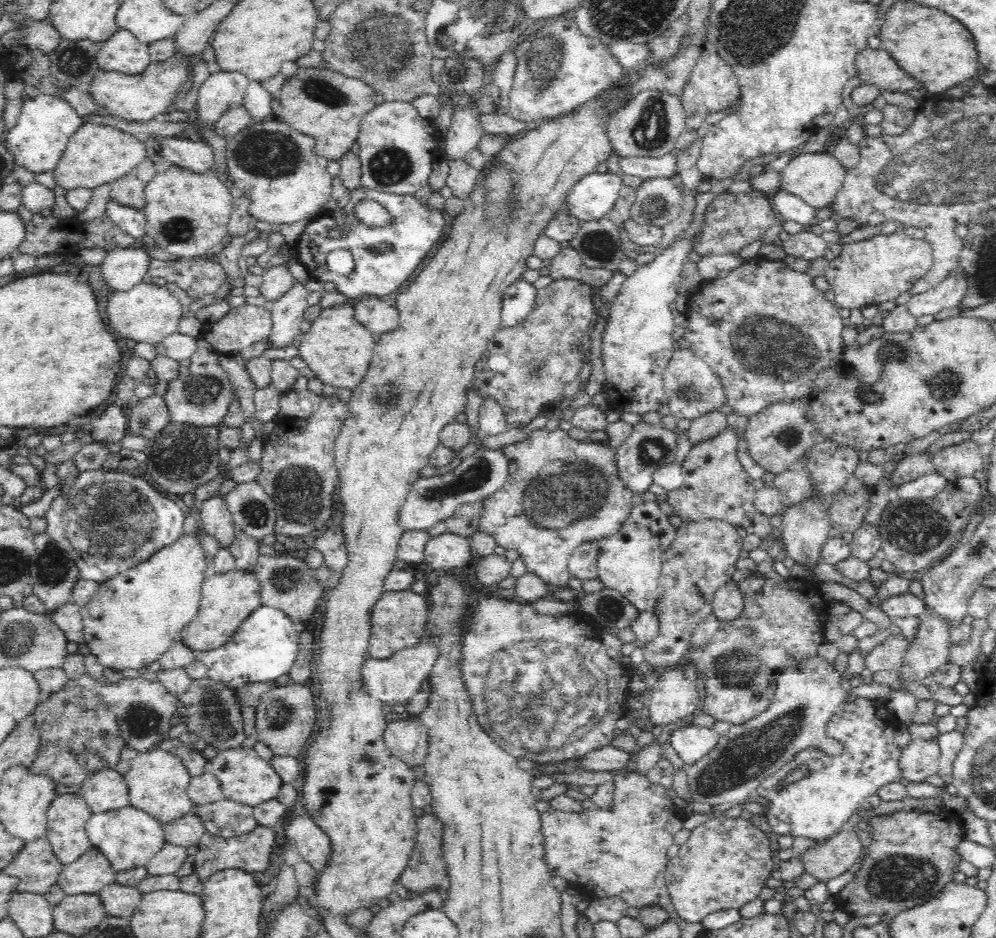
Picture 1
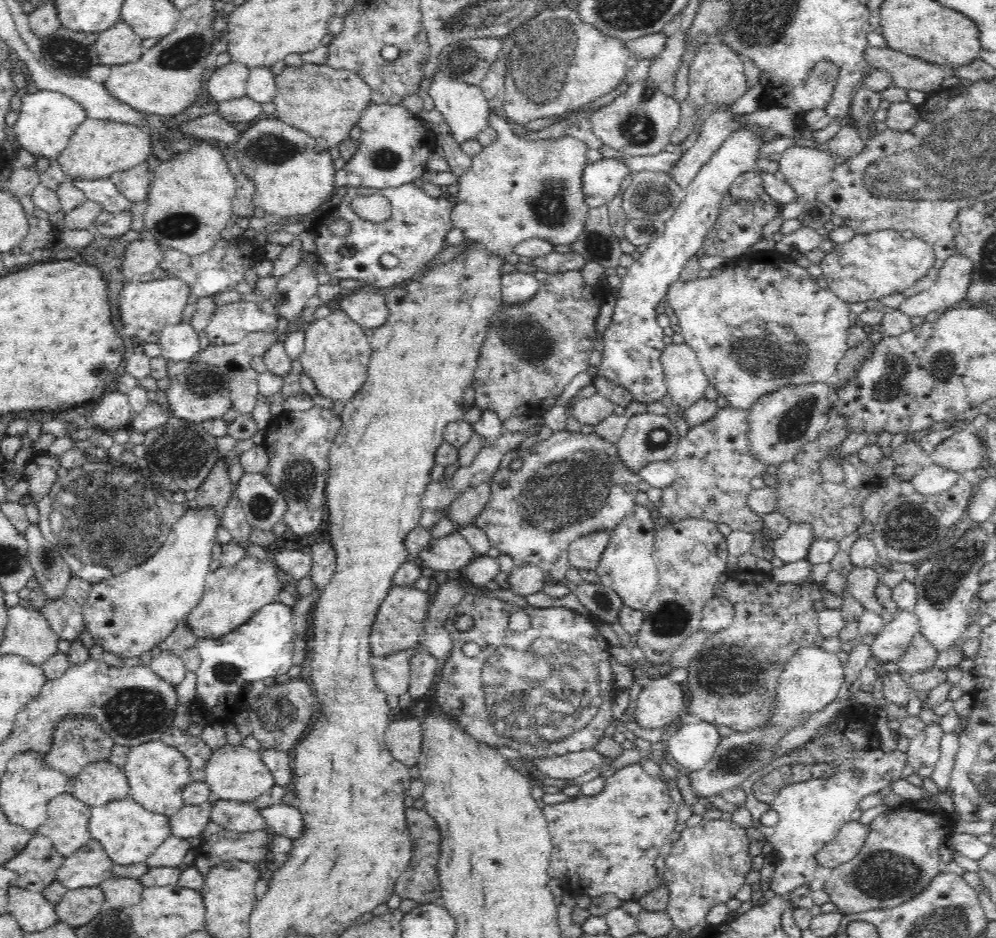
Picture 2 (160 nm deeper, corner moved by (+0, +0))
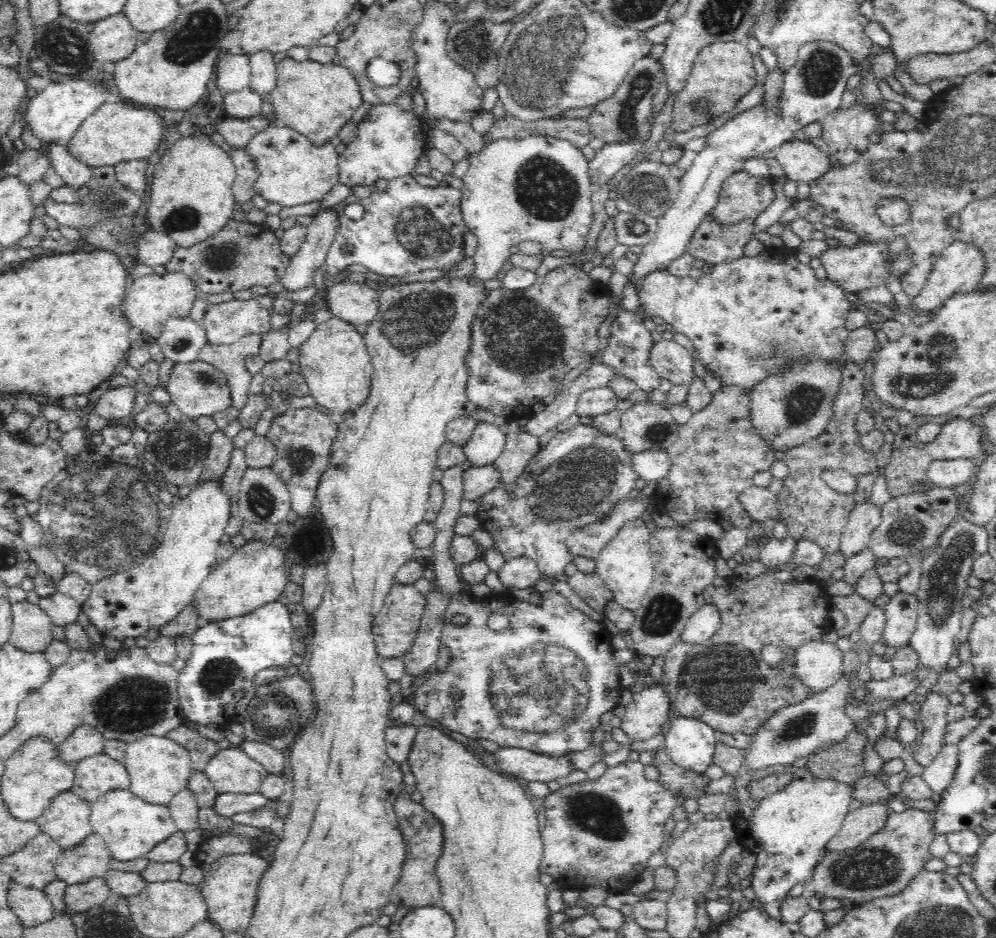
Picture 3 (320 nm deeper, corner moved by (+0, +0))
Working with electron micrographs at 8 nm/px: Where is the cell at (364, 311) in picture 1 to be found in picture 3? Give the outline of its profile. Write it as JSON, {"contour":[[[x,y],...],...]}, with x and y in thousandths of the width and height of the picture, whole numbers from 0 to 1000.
{"contour":[[[339,301],[327,307],[327,324],[335,338],[355,348],[371,345],[381,330],[381,306],[371,302]]]}

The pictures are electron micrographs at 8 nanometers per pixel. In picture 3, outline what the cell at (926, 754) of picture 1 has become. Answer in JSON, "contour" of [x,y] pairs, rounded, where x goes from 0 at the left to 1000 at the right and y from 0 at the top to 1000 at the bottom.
{"contour":[[[932,739],[925,746],[924,770],[928,776],[916,802],[924,817],[934,817],[948,795],[948,785],[953,774],[951,755],[954,752],[952,743],[945,740]]]}

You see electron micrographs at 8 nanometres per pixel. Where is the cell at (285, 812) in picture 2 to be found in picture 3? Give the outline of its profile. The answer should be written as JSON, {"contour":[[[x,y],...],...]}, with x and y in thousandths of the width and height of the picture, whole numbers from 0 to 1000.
{"contour":[[[260,844],[252,848],[219,846],[215,864],[222,870],[232,872],[238,866],[253,866],[261,864],[261,861],[272,861],[275,864],[275,875],[283,874],[281,868],[276,867],[277,859],[279,859],[278,852],[267,851]]]}

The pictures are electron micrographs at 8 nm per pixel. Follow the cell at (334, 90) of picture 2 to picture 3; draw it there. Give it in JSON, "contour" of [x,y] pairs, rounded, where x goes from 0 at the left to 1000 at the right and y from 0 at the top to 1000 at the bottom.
{"contour":[[[288,60],[278,67],[278,94],[271,103],[275,112],[272,126],[275,133],[287,133],[307,144],[313,154],[323,156],[339,145],[345,132],[363,113],[361,90],[347,71],[314,64],[297,66]]]}

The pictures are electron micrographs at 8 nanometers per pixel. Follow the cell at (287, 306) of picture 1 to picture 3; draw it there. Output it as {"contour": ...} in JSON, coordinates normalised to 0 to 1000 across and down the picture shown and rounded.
{"contour":[[[334,221],[322,223],[307,242],[307,257],[294,274],[290,274],[289,284],[281,299],[284,308],[292,314],[307,309],[315,301],[319,286],[326,280],[339,245],[338,228]]]}

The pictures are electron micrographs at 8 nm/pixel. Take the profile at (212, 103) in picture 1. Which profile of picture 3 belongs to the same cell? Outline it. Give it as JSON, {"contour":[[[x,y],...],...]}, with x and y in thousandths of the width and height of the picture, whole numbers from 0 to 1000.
{"contour":[[[225,55],[217,68],[216,95],[229,99],[242,98],[251,91],[252,70],[247,59]]]}

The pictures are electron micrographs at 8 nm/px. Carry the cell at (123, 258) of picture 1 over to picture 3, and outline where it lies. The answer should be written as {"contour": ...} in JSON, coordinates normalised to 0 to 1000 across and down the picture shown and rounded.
{"contour":[[[153,246],[147,247],[138,258],[138,281],[157,286],[171,279],[175,265],[175,258],[167,249]]]}

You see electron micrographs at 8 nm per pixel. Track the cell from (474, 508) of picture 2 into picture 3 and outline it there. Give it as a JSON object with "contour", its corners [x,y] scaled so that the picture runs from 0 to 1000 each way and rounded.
{"contour":[[[496,495],[486,498],[473,498],[467,502],[464,532],[481,535],[490,525],[501,516],[502,504]]]}

